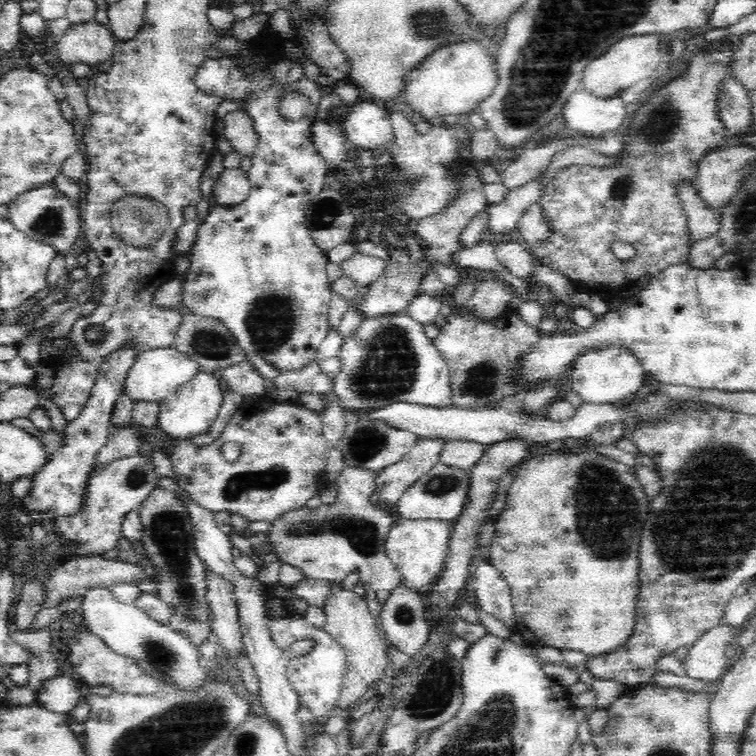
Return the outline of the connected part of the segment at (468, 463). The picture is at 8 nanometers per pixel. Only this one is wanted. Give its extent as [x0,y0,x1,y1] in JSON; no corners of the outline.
[438,442,485,471]

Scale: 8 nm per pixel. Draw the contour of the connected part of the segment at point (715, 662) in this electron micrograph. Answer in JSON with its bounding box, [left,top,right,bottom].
[680,626,736,683]

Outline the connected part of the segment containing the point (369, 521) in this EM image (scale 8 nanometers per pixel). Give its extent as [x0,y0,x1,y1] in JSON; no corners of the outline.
[266,464,402,590]

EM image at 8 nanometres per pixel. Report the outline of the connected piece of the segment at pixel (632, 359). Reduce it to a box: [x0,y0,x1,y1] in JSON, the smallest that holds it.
[569,344,648,405]

